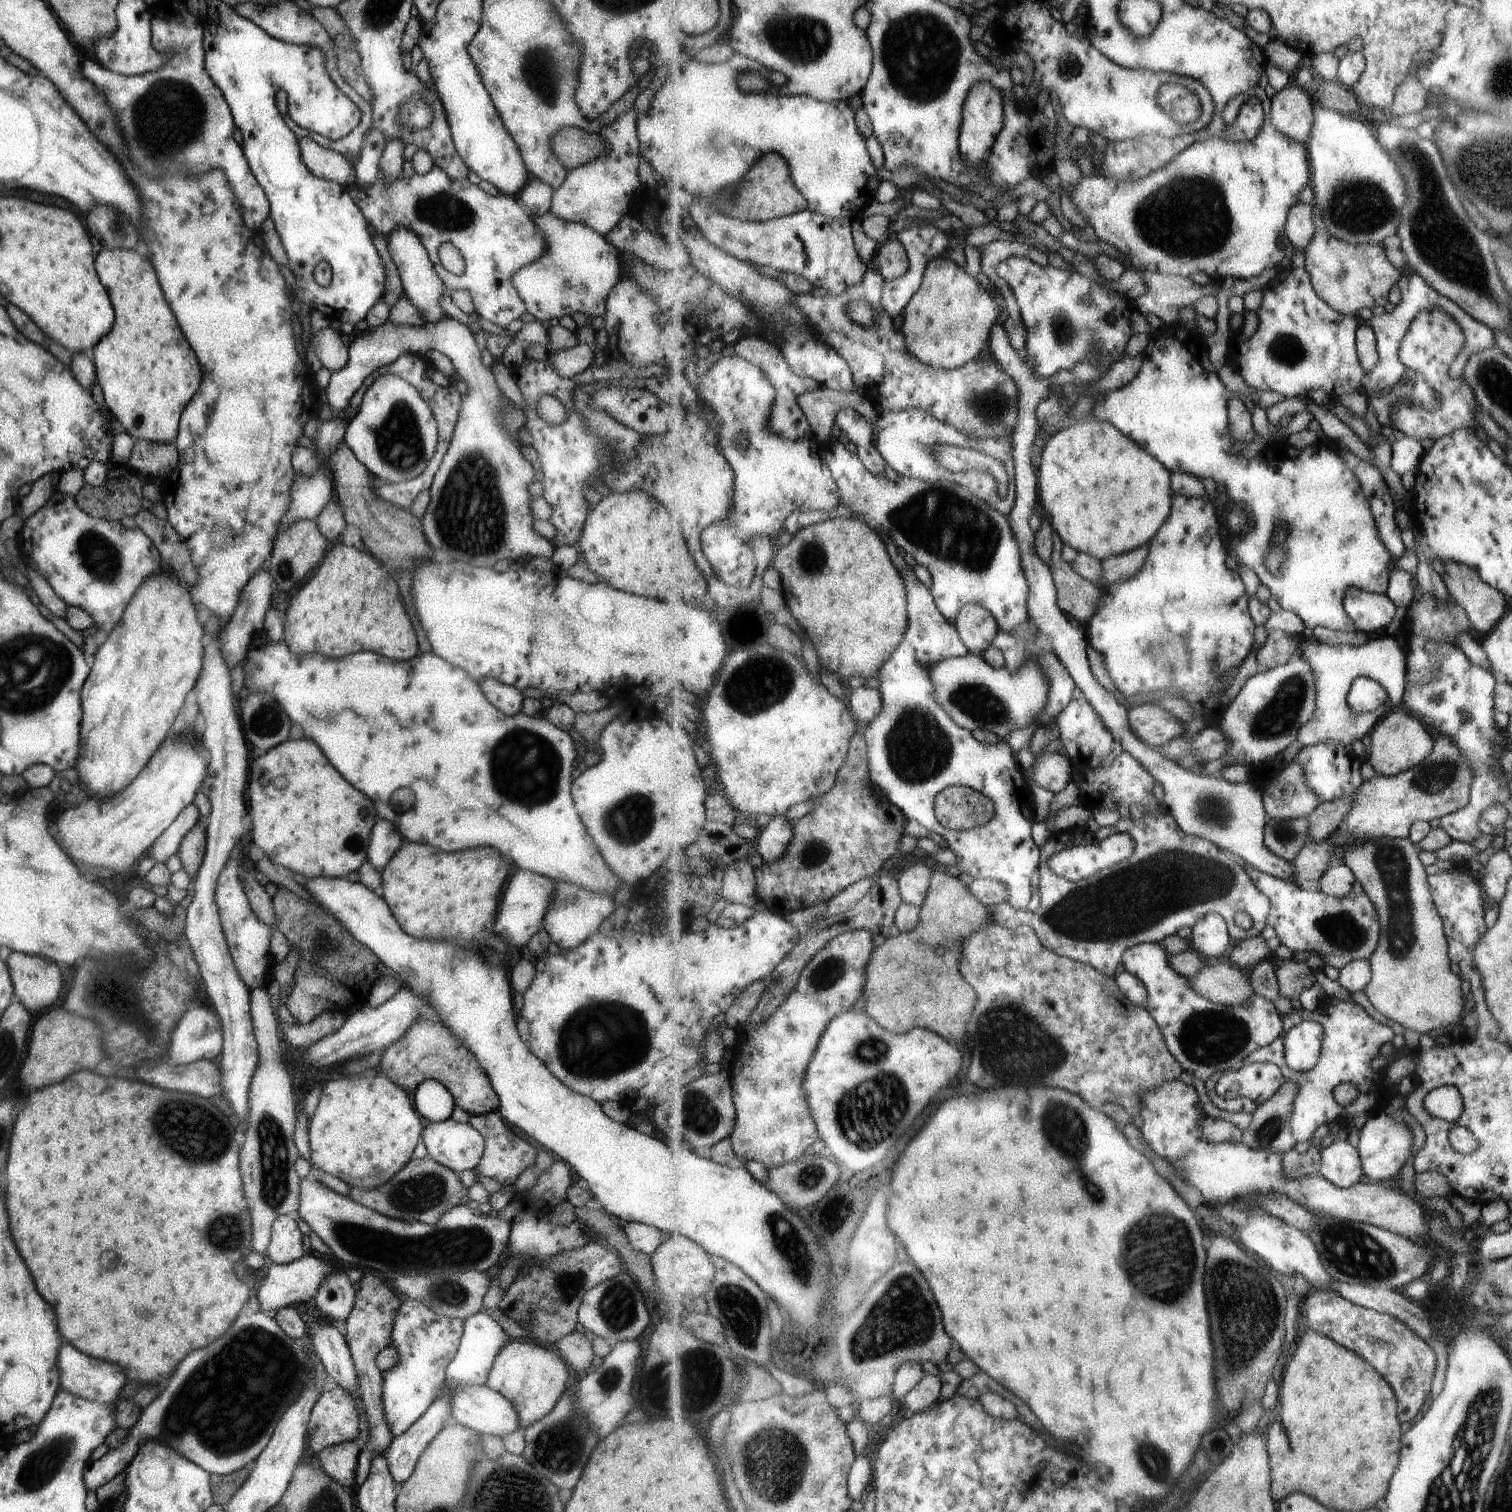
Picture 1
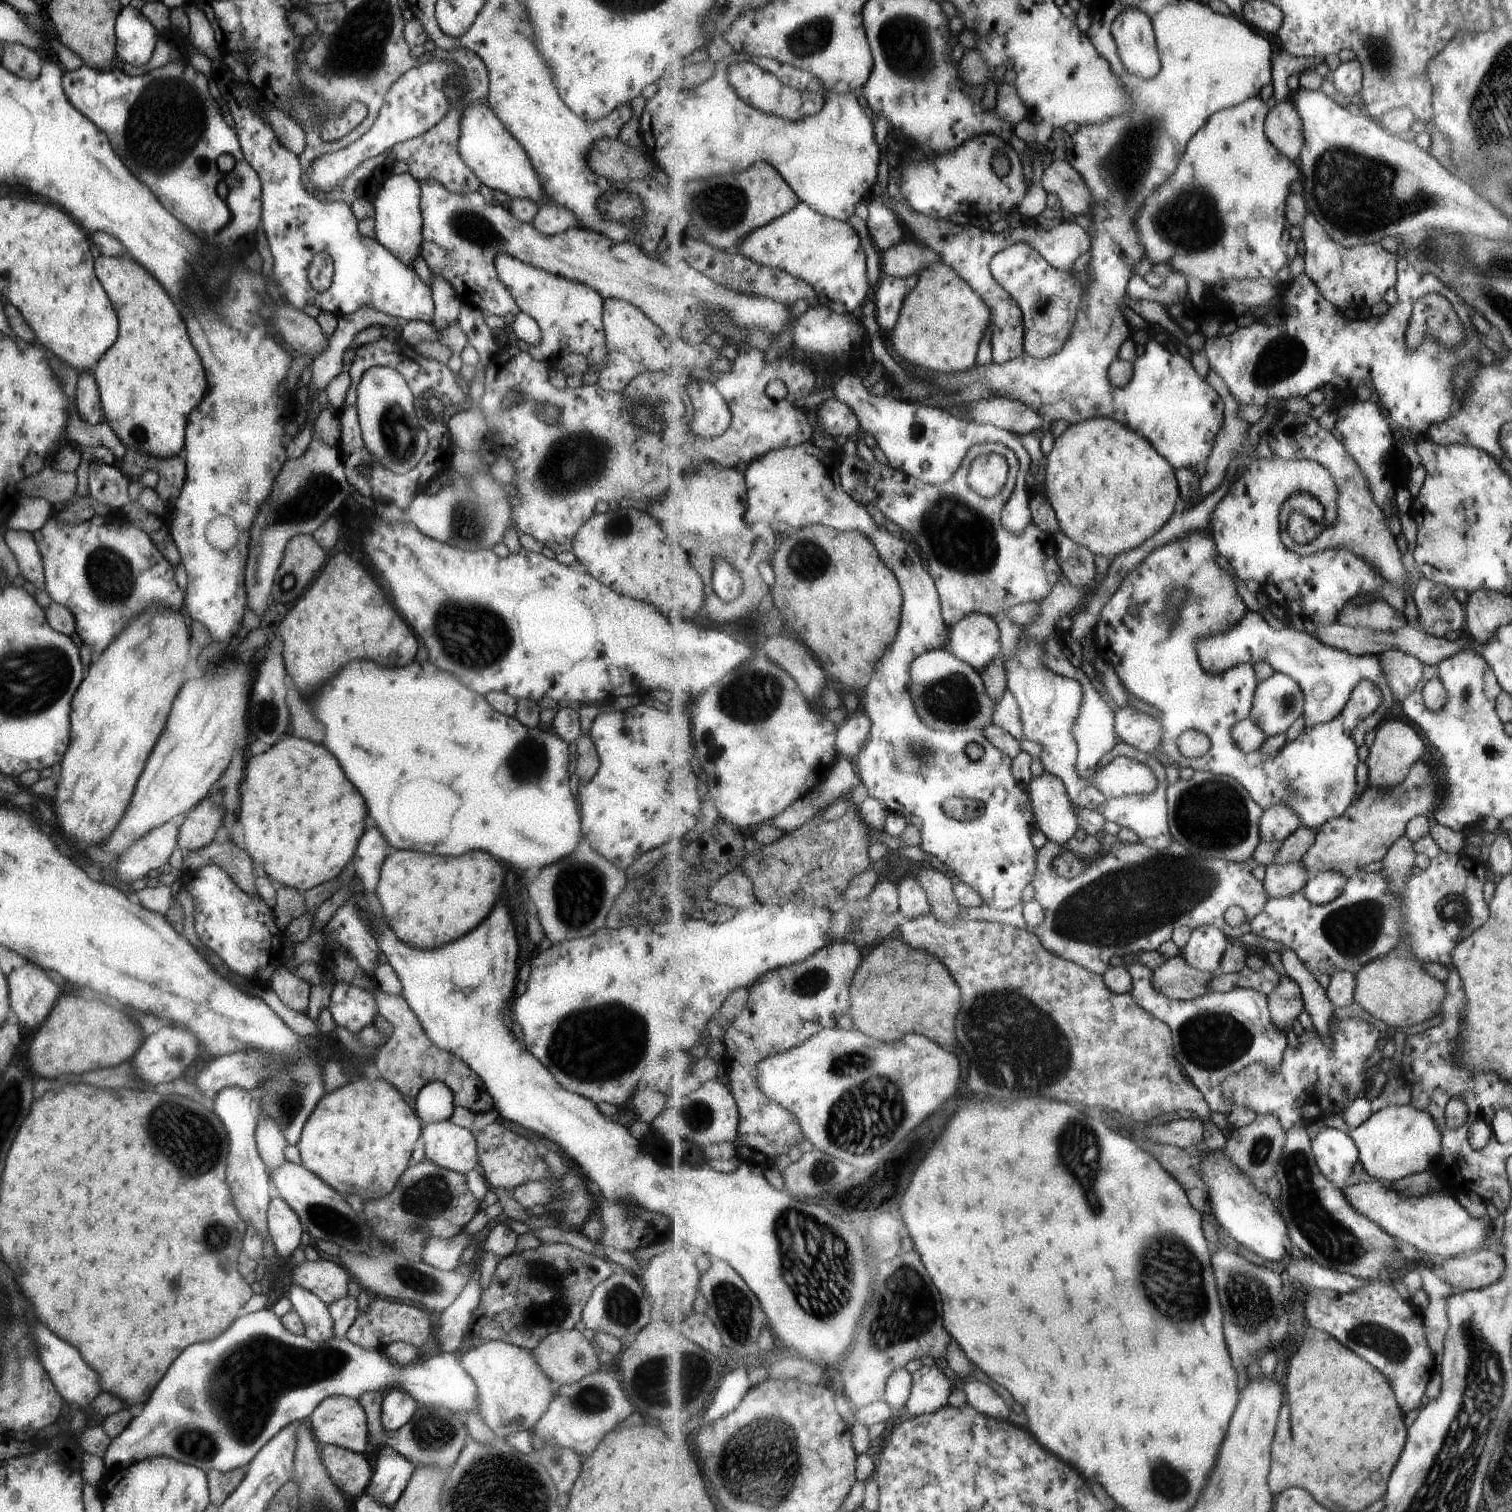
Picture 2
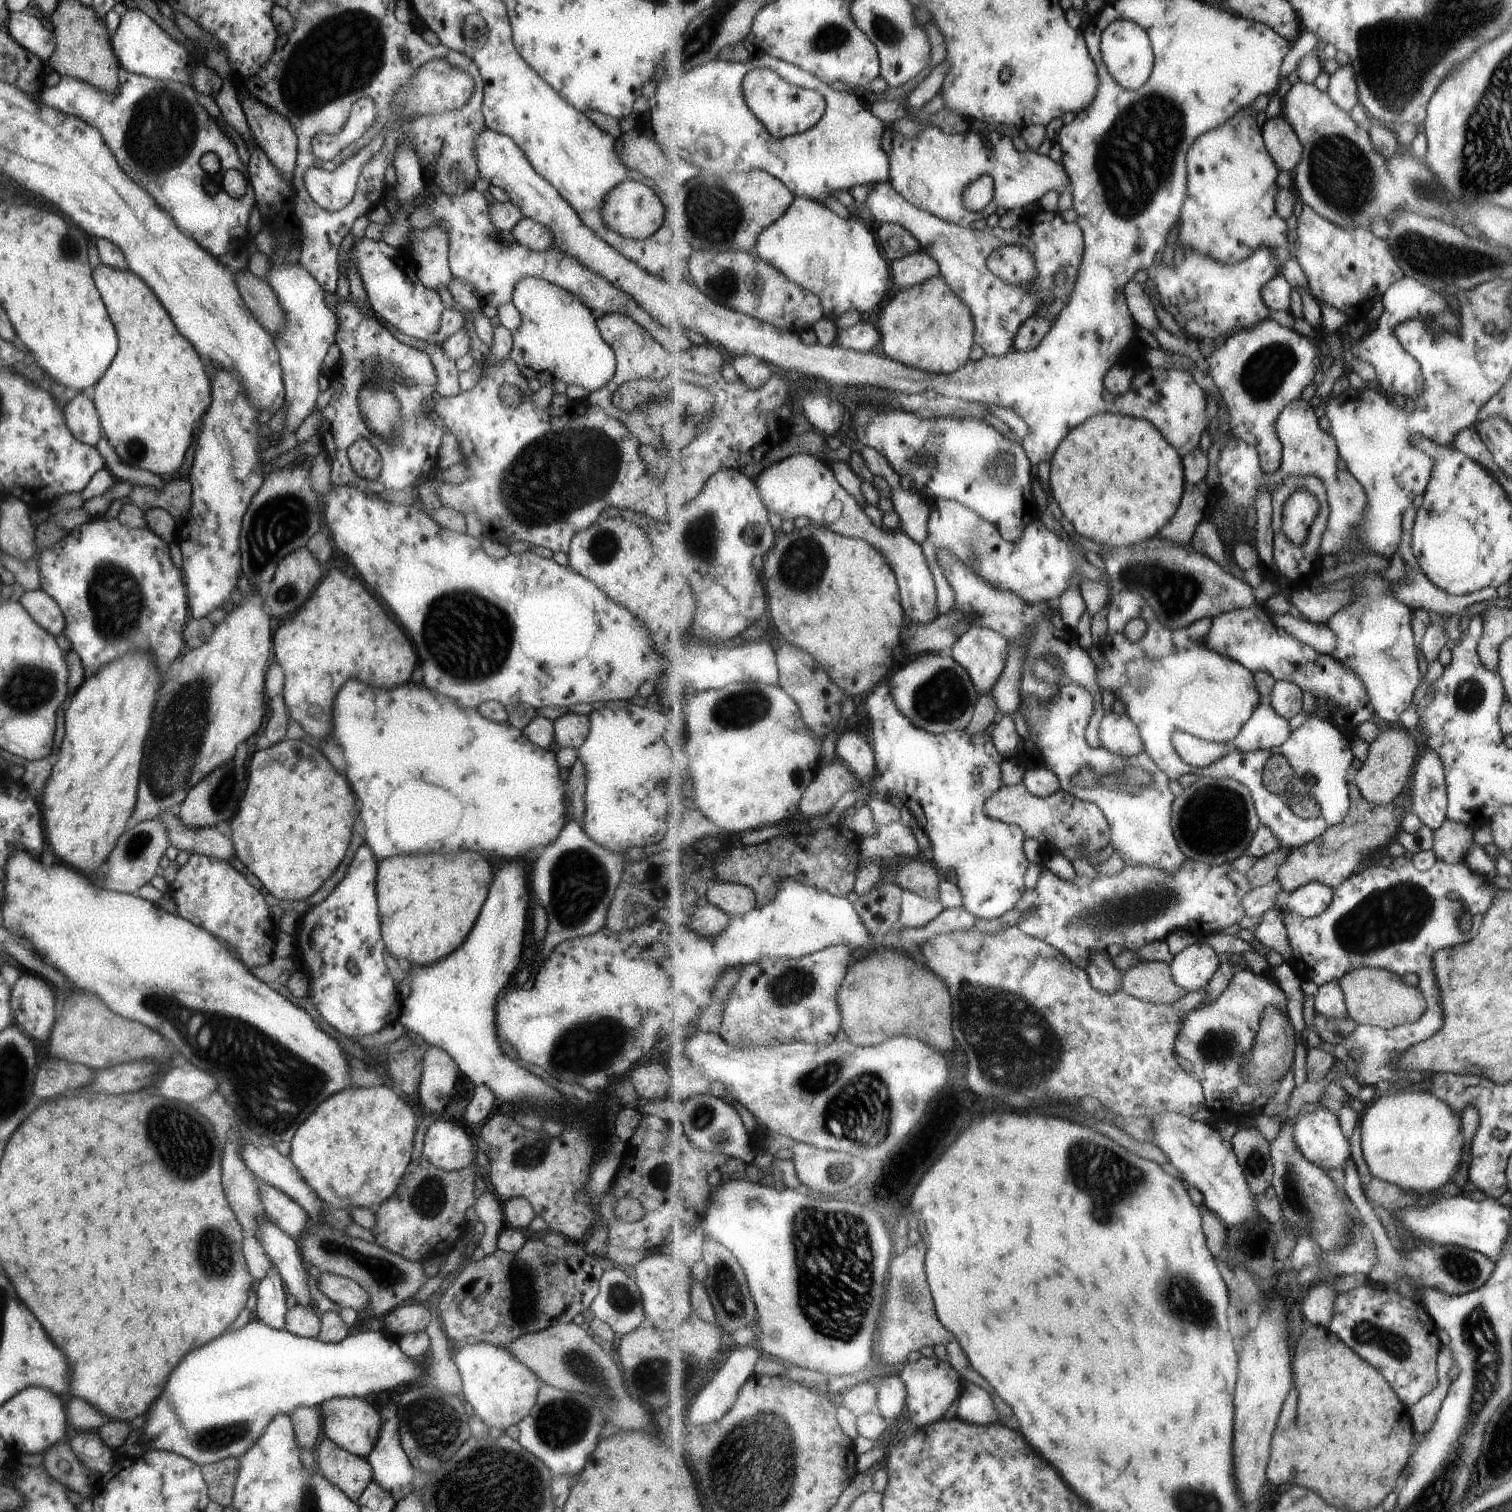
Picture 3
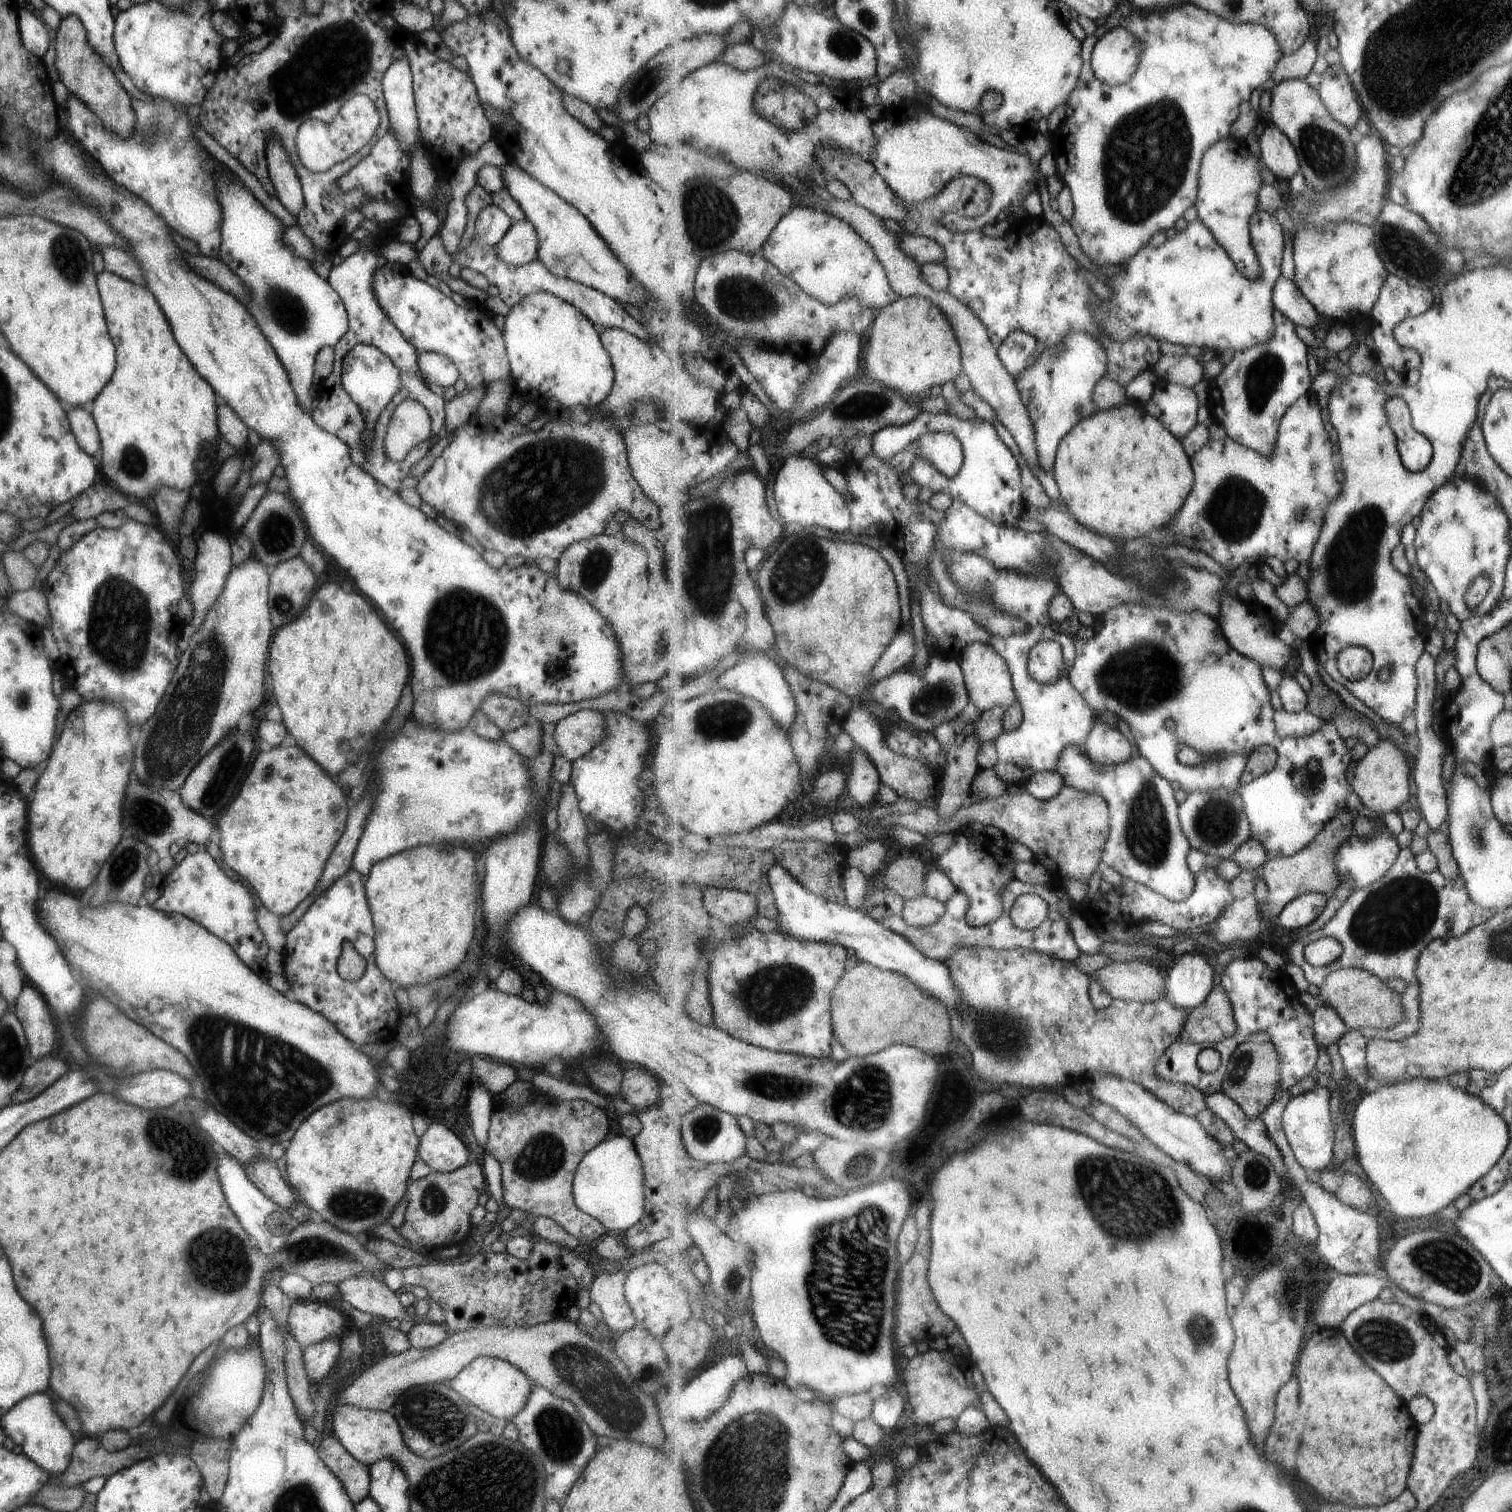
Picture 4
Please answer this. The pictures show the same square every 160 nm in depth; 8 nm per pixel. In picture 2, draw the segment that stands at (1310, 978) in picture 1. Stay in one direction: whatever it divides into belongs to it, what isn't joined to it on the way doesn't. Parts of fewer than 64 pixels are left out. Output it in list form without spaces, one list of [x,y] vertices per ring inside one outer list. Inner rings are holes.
[[[1287,973],[1281,975],[1278,987],[1268,994],[1268,1001],[1270,1004],[1269,1008],[1272,1010],[1274,1023],[1280,1028],[1280,1031],[1289,1033],[1290,1040],[1292,1040],[1291,1024],[1293,1024],[1293,1020],[1295,1020],[1301,1012],[1305,1011],[1304,996],[1302,995],[1300,984]]]

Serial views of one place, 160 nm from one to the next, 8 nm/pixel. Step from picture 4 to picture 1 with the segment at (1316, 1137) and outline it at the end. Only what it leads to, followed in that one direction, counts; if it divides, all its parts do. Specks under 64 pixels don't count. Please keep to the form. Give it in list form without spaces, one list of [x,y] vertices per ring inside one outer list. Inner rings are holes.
[[[1336,1137],[1334,1142],[1321,1151],[1319,1174],[1327,1177],[1339,1188],[1350,1189],[1359,1184],[1364,1174],[1358,1147],[1351,1146],[1345,1137]]]

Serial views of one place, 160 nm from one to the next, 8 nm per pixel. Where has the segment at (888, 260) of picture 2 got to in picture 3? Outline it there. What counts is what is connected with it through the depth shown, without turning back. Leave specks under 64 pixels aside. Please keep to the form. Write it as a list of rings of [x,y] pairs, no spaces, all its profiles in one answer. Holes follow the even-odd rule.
[[[923,250],[892,261],[891,267],[896,284],[905,289],[941,275],[940,264]]]

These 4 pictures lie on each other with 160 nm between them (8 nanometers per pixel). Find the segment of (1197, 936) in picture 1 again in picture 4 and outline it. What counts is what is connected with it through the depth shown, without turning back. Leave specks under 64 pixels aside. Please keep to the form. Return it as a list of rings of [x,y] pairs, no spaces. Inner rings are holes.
[[[1193,951],[1180,956],[1167,976],[1165,999],[1188,1013],[1205,1004],[1215,986],[1216,974],[1213,965],[1209,966],[1211,963],[1207,952]]]

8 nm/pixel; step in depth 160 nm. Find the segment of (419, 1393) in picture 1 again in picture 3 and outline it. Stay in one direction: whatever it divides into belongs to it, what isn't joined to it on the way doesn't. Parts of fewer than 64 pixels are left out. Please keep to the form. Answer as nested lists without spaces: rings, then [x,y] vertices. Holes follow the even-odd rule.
[[[392,1399],[380,1409],[380,1429],[372,1451],[366,1456],[366,1461],[372,1468],[372,1480],[382,1486],[395,1500],[405,1496],[413,1487],[413,1467],[400,1445],[399,1418],[397,1414],[397,1399]]]

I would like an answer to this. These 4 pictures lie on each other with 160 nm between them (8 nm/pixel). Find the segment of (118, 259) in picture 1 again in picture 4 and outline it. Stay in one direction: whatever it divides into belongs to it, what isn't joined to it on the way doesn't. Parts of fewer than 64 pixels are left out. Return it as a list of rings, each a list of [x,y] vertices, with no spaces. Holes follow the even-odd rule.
[[[106,271],[97,274],[95,282],[103,304],[107,334],[115,346],[116,362],[113,376],[93,400],[90,414],[100,440],[101,474],[119,494],[142,504],[151,499],[153,490],[157,488],[171,488],[177,492],[190,490],[202,480],[193,465],[199,458],[199,446],[213,442],[217,436],[215,394],[209,384],[205,384],[205,380],[195,372],[185,354],[181,354],[163,312],[146,287],[132,284]]]

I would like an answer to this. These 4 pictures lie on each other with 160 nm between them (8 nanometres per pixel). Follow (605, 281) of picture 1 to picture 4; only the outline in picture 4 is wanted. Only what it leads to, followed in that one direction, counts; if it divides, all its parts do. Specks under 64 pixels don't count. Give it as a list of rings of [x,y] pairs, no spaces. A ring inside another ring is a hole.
[[[531,292],[513,304],[501,328],[518,395],[543,404],[553,398],[561,407],[573,409],[577,405],[596,406],[609,394],[614,372],[601,346],[599,330],[571,304],[547,292]]]

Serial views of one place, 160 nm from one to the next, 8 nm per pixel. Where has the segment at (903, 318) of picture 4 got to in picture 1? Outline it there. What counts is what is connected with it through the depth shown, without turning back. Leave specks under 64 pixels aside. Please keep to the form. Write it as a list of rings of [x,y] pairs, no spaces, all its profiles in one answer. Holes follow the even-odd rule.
[[[948,256],[934,258],[924,272],[924,282],[903,312],[901,330],[910,351],[925,364],[950,371],[981,356],[992,328],[1004,317],[1000,307],[975,277]]]

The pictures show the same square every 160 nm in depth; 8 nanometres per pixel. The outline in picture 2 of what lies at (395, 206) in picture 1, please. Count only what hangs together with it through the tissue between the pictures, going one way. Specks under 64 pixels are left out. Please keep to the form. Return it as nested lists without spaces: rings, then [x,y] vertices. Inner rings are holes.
[[[433,179],[420,180],[419,184],[419,210],[422,218],[420,257],[426,262],[433,275],[442,277],[453,287],[455,296],[461,304],[483,310],[487,314],[495,316],[505,316],[508,312],[516,314],[514,300],[505,285],[499,280],[492,262],[497,254],[503,253],[518,261],[539,267],[548,273],[555,273],[566,279],[588,284],[603,298],[613,297],[627,300],[633,306],[641,308],[641,312],[644,312],[657,328],[661,328],[663,336],[673,336],[673,338],[685,336],[685,340],[689,340],[688,343],[693,346],[707,342],[707,338],[716,332],[712,322],[718,313],[726,315],[734,325],[745,331],[760,331],[771,337],[783,336],[789,332],[792,342],[803,351],[808,351],[809,354],[821,352],[821,354],[834,358],[849,353],[853,355],[857,344],[864,342],[865,334],[863,334],[858,313],[840,313],[833,311],[827,305],[819,305],[818,307],[808,307],[804,313],[795,316],[791,307],[793,304],[783,304],[773,297],[760,297],[734,291],[705,276],[705,273],[699,272],[687,261],[679,259],[667,261],[663,258],[647,256],[633,241],[614,243],[595,231],[588,231],[581,227],[544,235],[533,228],[529,221],[520,221],[514,217],[507,207],[485,201],[478,190],[462,193],[451,192]]]

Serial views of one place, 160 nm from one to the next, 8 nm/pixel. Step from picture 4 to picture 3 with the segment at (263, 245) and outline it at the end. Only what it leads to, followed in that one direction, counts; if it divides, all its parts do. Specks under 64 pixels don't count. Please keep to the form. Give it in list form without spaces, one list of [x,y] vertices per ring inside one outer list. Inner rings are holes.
[[[269,262],[266,281],[276,294],[285,315],[285,324],[275,338],[279,364],[283,372],[285,422],[283,429],[296,428],[315,407],[317,378],[321,374],[321,363],[329,344],[334,341],[337,317],[323,302],[324,290],[299,262],[287,267],[274,267]]]

